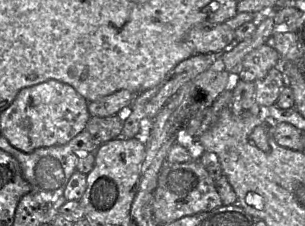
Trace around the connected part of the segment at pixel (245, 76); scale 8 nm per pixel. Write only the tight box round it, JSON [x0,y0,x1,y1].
[238,43,281,82]

